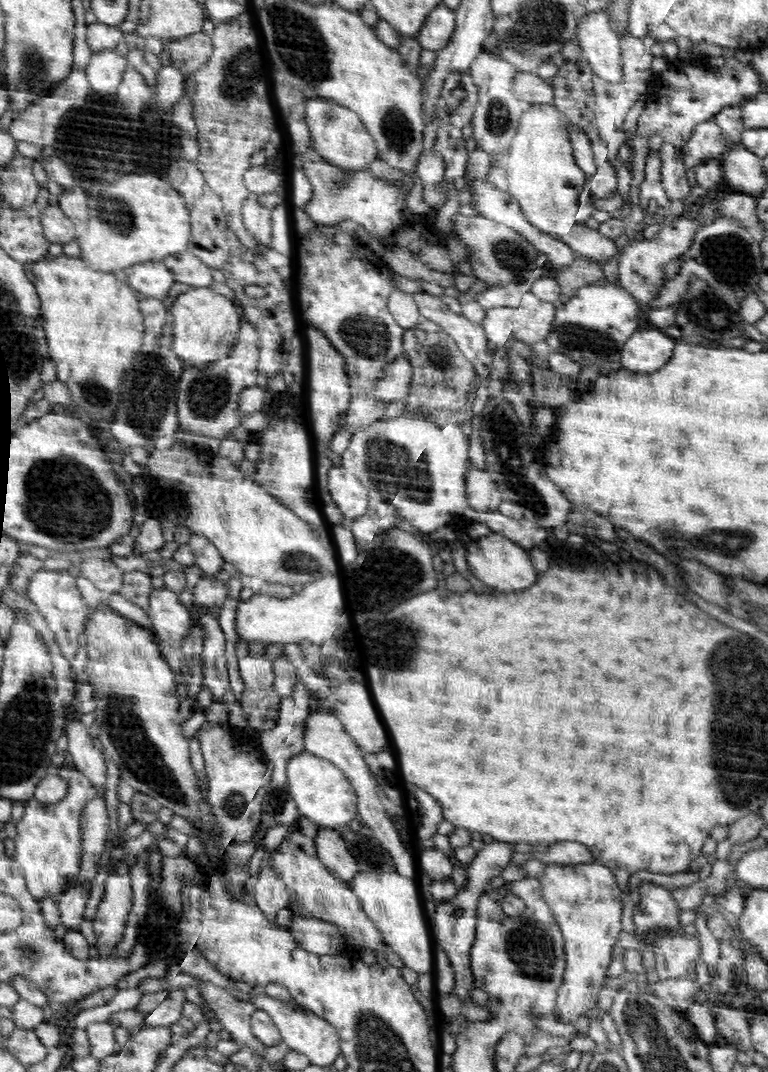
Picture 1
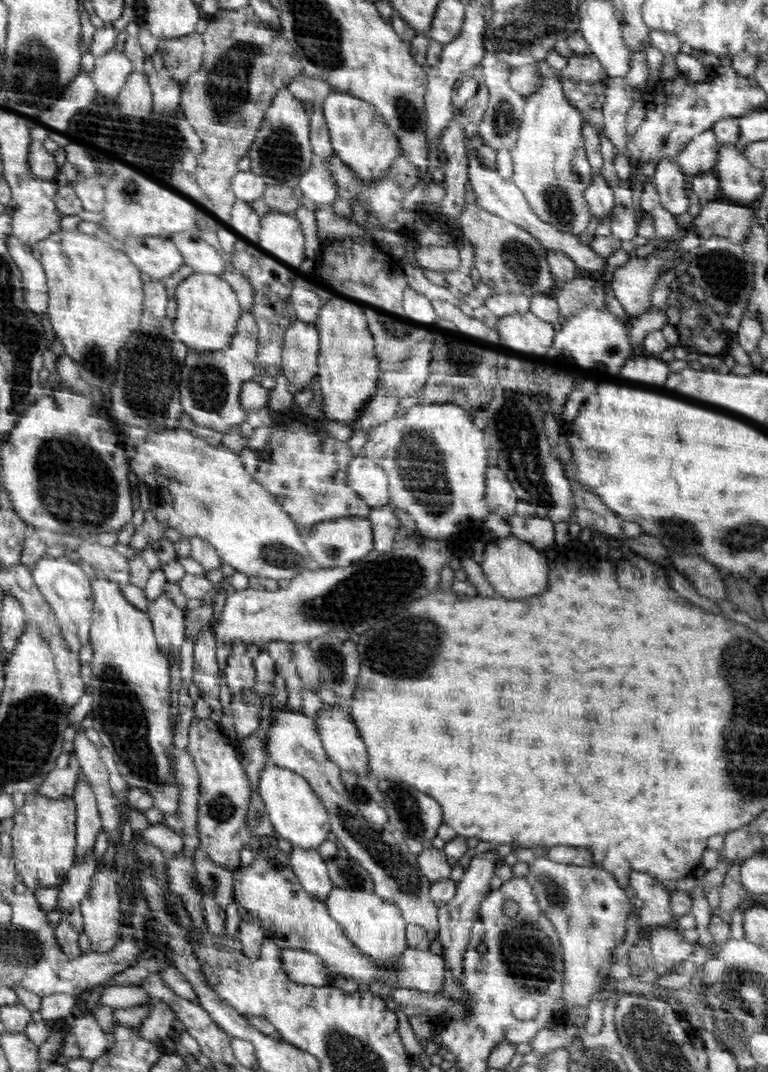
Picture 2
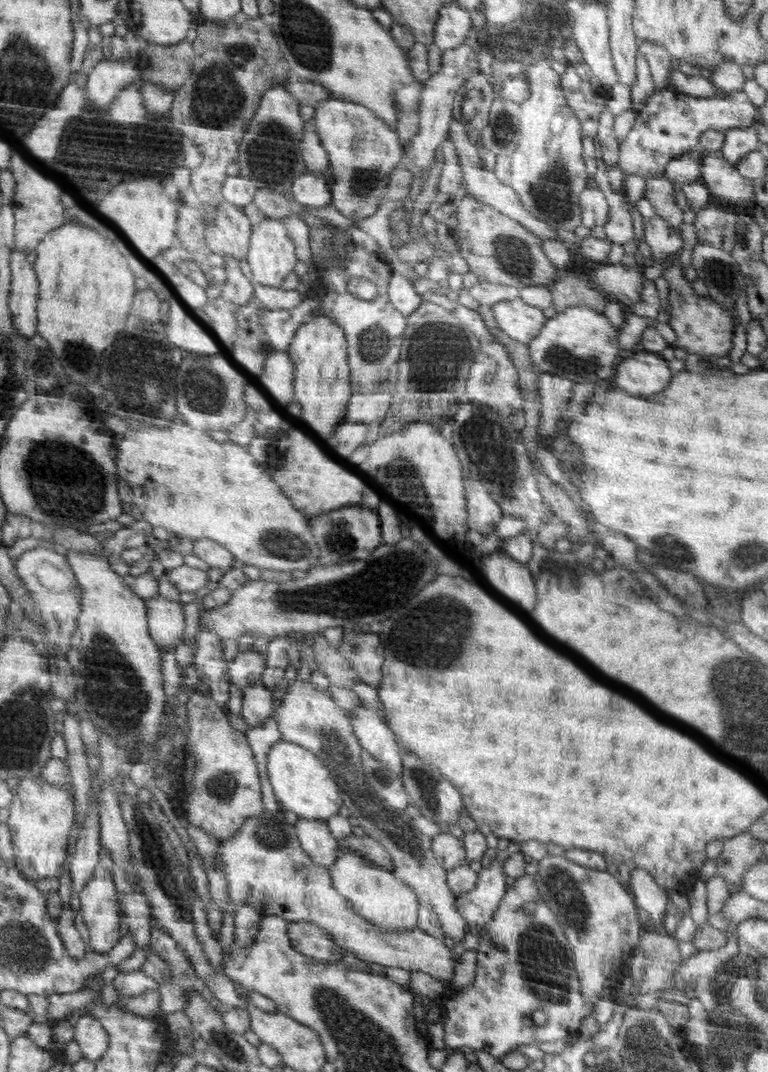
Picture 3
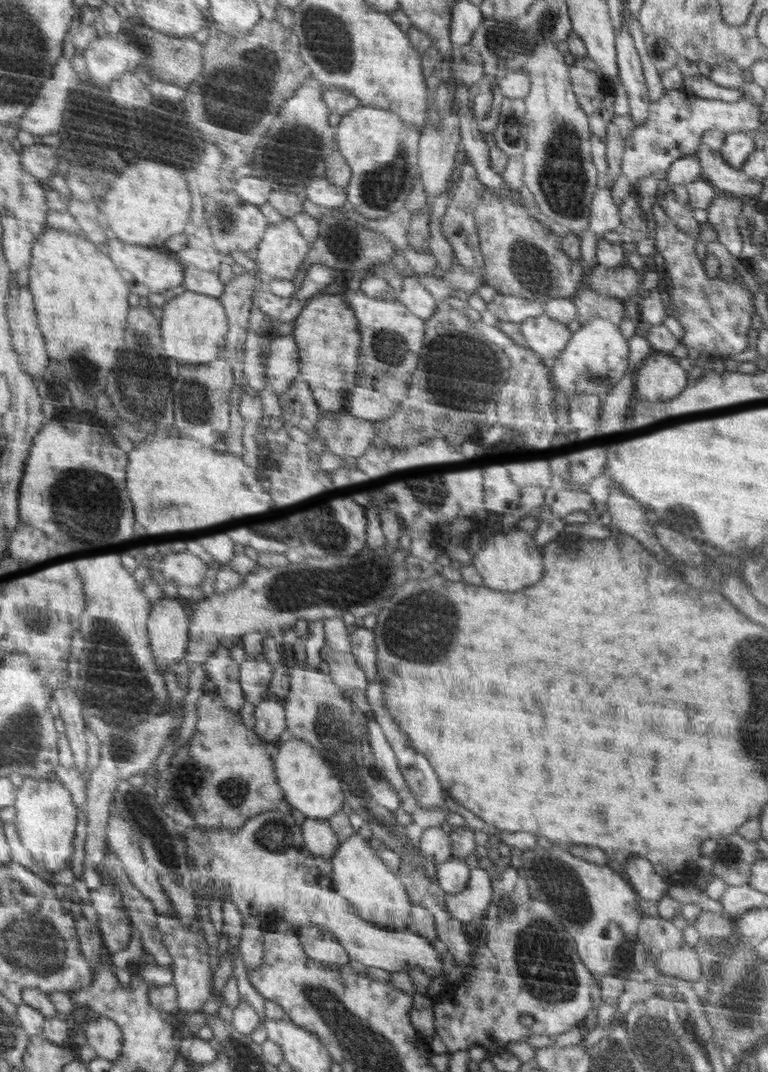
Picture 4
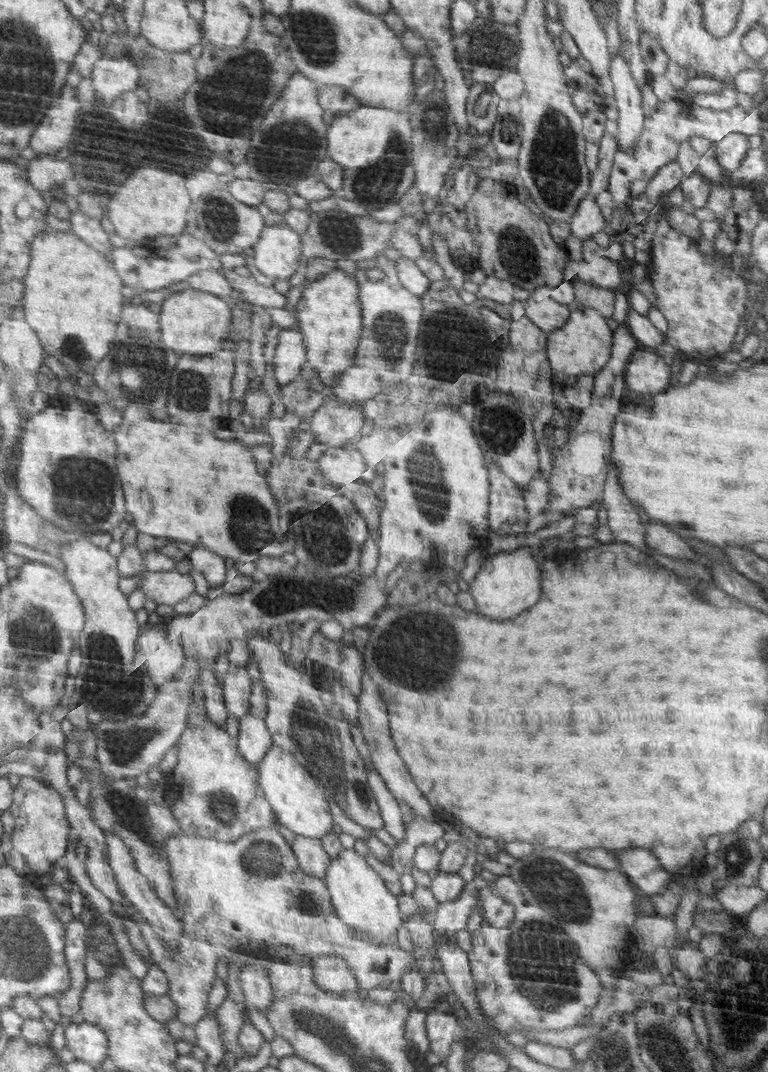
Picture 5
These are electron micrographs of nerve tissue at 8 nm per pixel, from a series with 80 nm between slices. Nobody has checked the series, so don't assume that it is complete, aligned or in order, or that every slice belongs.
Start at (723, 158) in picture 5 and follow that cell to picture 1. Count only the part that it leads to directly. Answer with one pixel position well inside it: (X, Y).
(760, 112)

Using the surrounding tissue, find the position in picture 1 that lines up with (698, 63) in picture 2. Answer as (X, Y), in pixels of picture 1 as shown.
(698, 57)

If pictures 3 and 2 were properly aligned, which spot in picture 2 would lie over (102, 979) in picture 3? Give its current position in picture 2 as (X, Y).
(100, 985)

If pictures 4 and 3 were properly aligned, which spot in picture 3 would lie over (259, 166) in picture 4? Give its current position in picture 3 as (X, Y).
(243, 164)

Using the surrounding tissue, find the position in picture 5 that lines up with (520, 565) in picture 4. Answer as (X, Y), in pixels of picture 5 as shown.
(516, 587)

